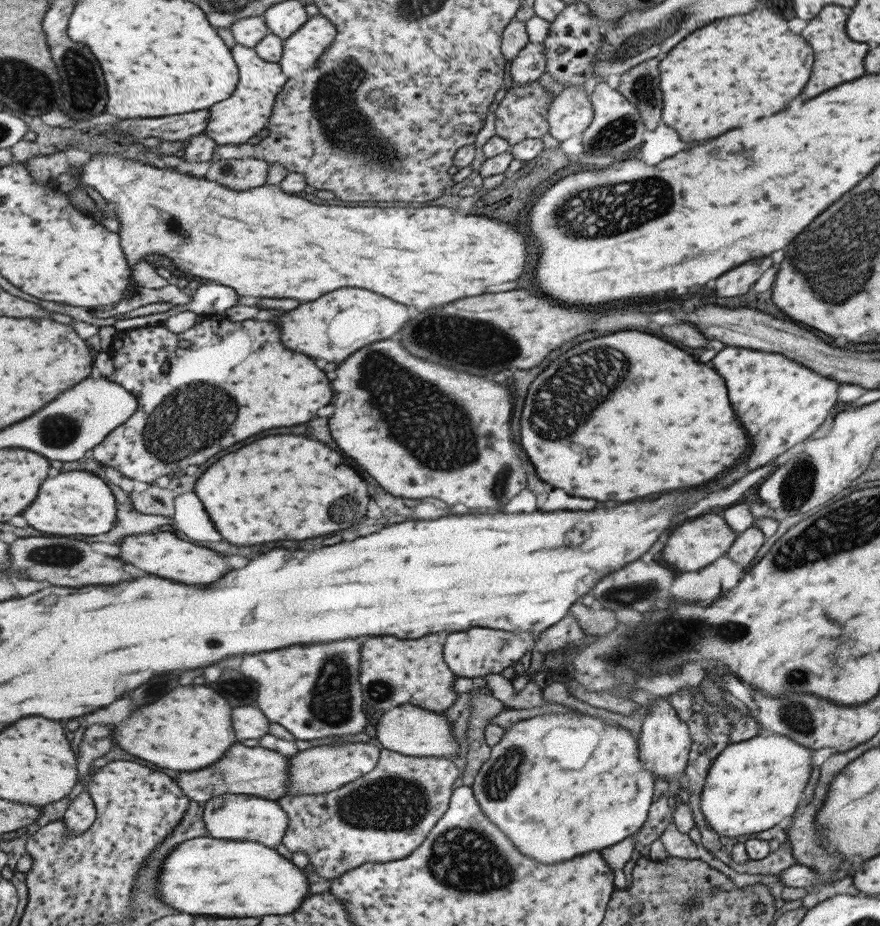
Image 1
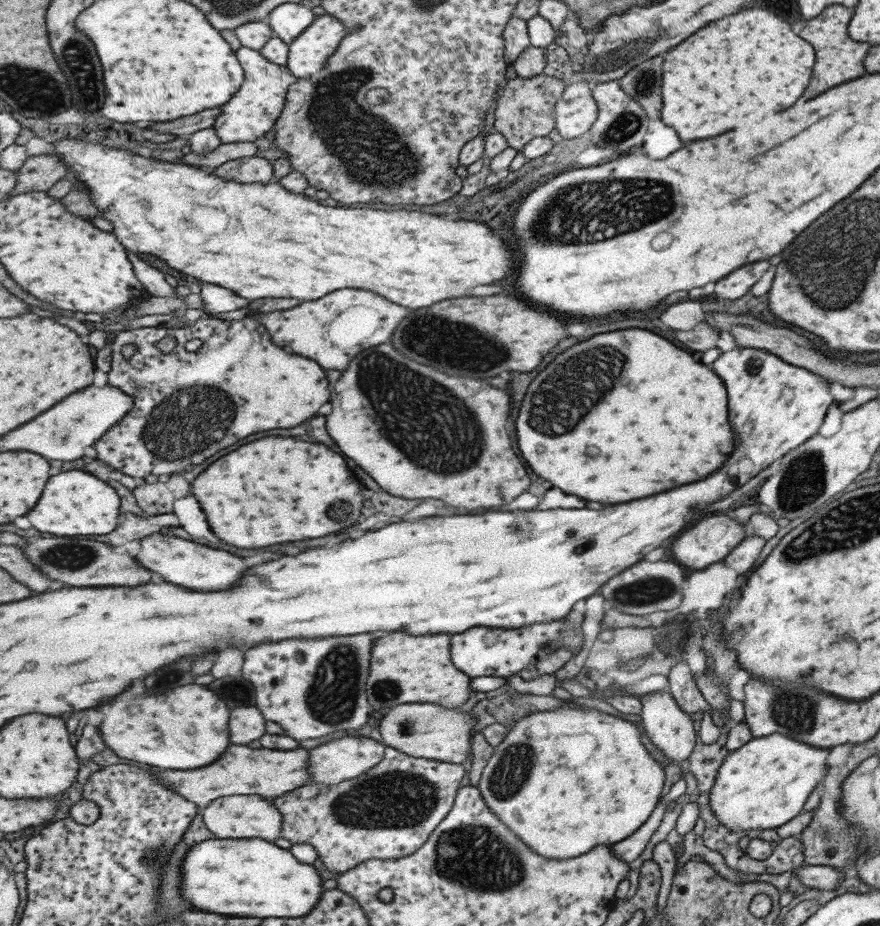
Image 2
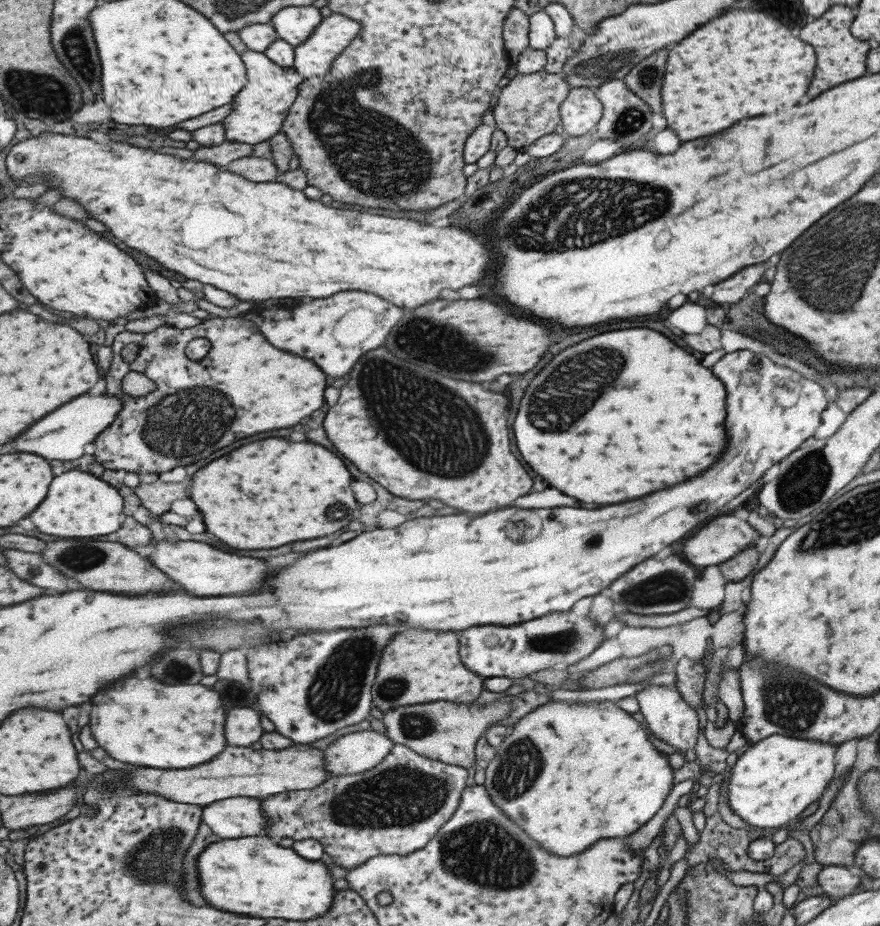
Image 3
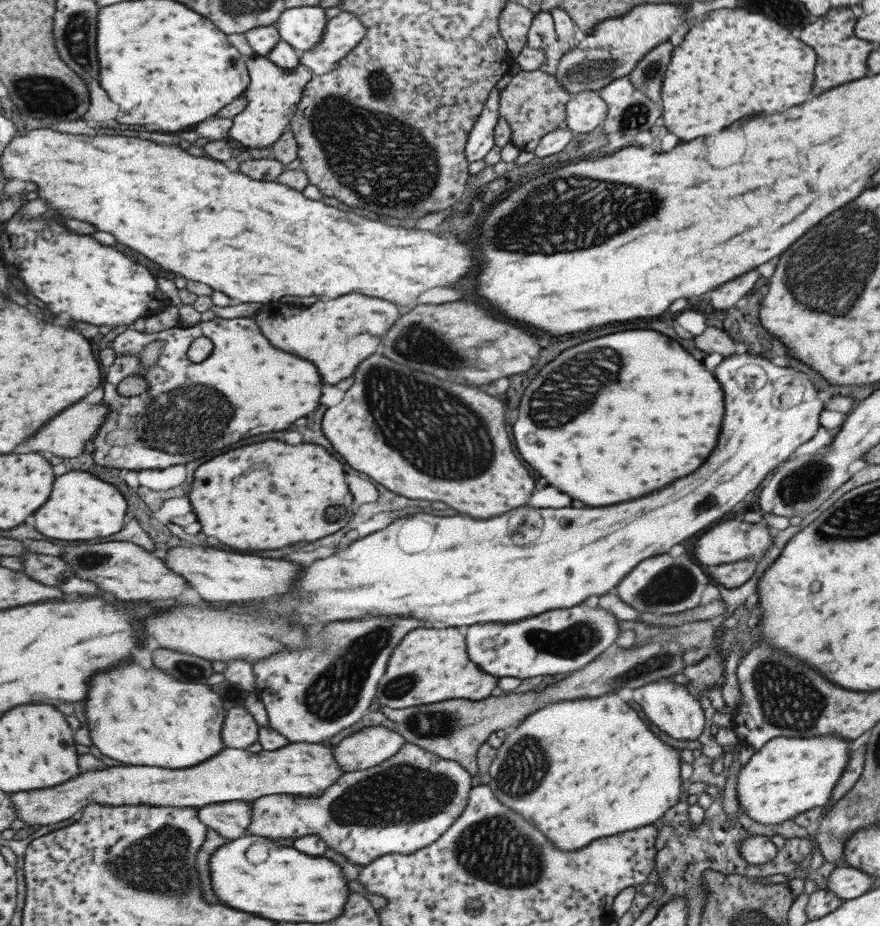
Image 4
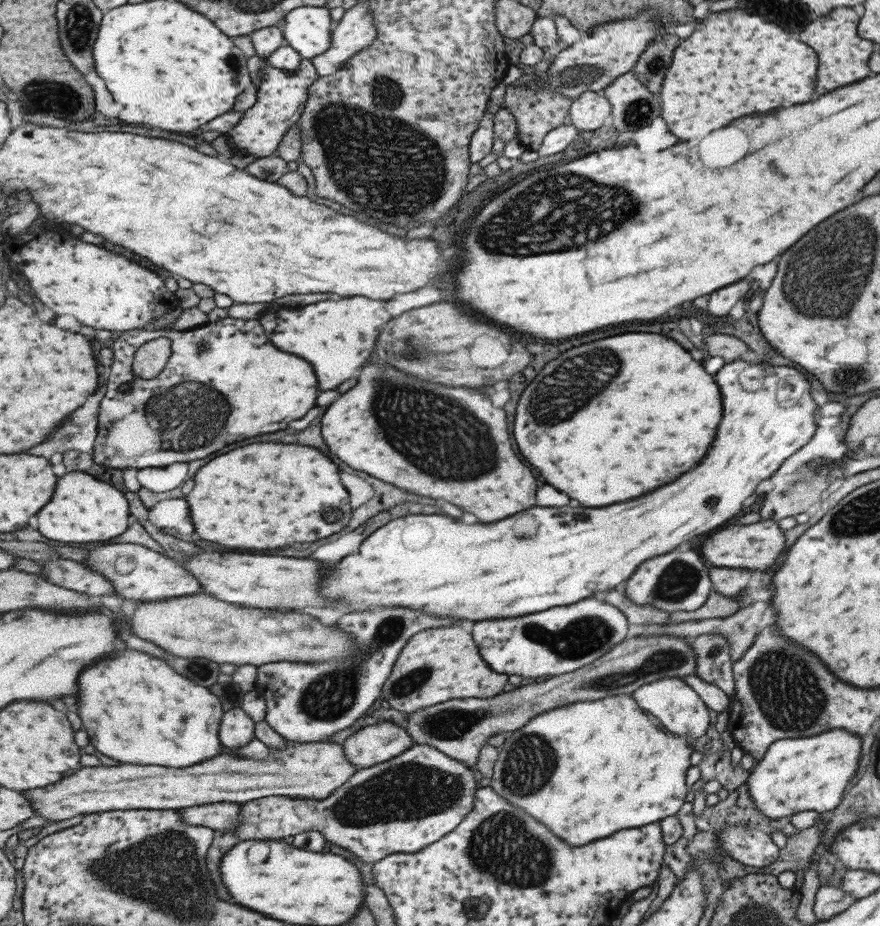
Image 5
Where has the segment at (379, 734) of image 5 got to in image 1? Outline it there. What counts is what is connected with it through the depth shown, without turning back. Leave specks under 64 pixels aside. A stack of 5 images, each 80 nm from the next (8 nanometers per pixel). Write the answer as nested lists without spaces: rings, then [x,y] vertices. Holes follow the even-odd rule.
[[[349,740],[341,741],[331,746],[319,746],[319,748],[310,748],[300,751],[290,760],[288,774],[288,789],[286,794],[323,794],[324,792],[333,792],[339,790],[351,782],[362,778],[366,774],[375,770],[378,766],[378,760],[381,758],[383,747],[376,745],[376,741],[370,742],[350,742]]]

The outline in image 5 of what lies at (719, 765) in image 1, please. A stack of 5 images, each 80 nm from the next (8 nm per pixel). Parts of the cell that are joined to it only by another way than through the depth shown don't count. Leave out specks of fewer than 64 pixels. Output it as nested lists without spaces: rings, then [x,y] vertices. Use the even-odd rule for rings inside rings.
[[[829,730],[815,736],[774,740],[748,772],[748,797],[755,808],[778,819],[802,810],[822,813],[840,803],[847,782],[855,774],[859,758],[860,736],[846,730]]]

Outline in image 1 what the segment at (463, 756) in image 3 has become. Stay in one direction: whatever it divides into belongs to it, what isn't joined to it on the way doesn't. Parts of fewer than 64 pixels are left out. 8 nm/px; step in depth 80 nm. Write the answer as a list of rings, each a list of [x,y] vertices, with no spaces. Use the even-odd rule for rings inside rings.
[[[407,703],[384,712],[375,725],[376,740],[382,744],[383,748],[389,748],[407,756],[449,758],[459,750],[459,742],[451,735],[453,725],[449,725],[449,721],[441,715],[441,712],[433,712]]]

